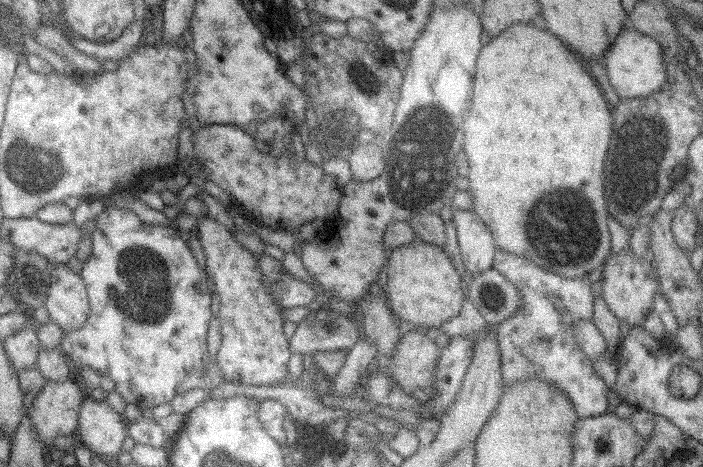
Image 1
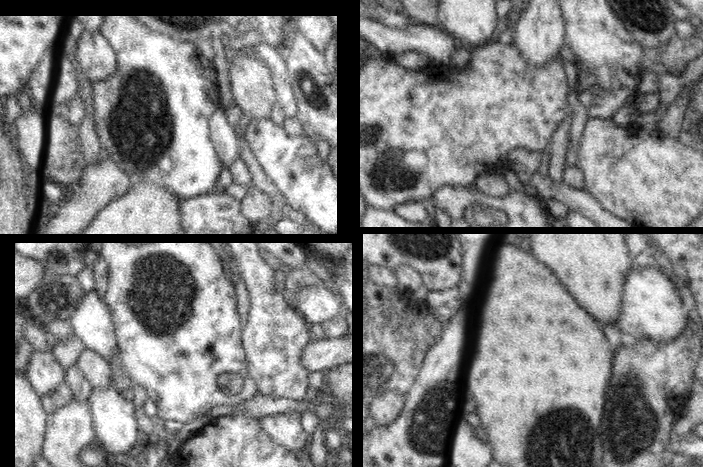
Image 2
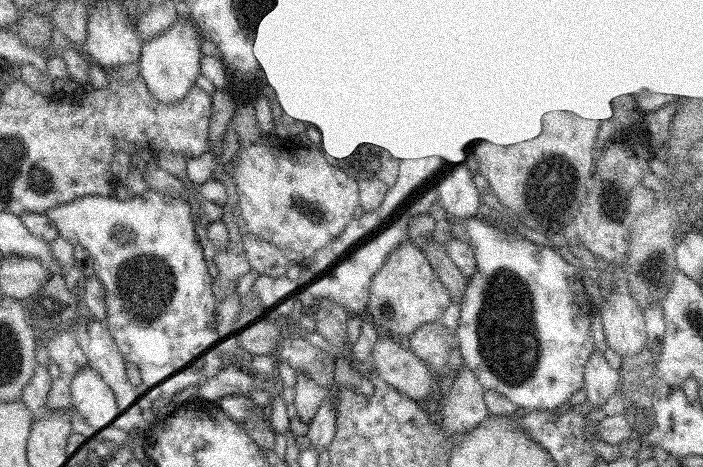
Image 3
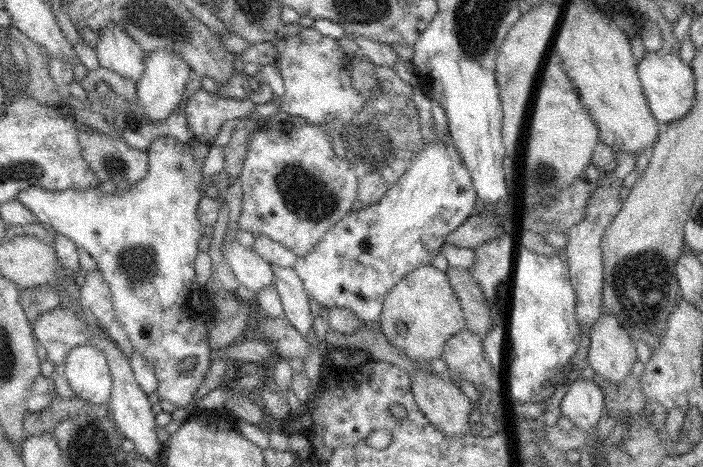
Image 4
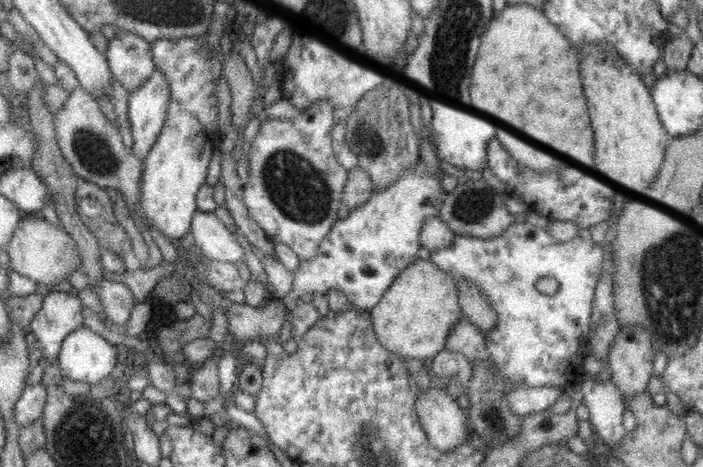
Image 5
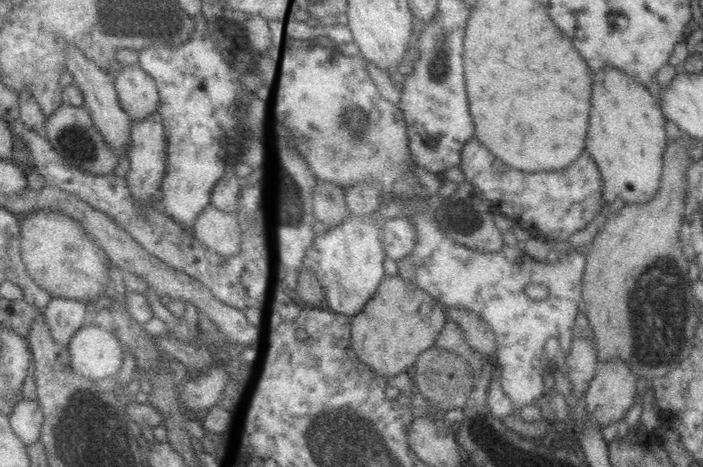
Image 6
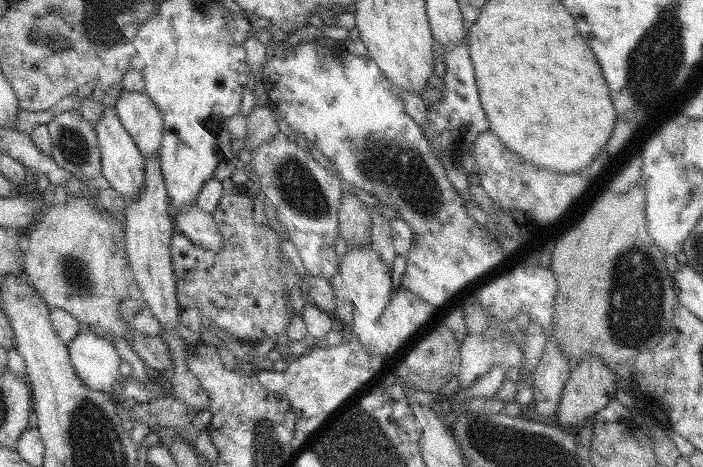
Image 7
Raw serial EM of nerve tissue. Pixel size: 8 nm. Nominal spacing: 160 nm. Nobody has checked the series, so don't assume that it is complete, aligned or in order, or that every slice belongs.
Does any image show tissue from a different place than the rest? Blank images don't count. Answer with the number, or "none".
none

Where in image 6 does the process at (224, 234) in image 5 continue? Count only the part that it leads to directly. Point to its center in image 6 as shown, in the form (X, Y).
(217, 230)

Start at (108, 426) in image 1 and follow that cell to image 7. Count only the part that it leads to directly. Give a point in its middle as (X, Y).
(95, 362)

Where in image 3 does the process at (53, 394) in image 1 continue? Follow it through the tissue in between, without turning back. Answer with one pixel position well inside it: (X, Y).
(46, 455)

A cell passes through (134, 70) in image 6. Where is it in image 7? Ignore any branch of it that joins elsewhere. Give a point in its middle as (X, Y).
(143, 123)

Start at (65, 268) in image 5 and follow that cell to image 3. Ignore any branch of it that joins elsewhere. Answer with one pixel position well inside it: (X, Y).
(20, 276)

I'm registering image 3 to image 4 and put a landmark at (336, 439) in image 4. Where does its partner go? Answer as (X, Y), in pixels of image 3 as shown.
(315, 430)

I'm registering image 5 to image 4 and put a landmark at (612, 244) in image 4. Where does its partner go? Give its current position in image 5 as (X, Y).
(637, 230)

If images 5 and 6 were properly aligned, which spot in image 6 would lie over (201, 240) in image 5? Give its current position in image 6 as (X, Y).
(216, 249)

